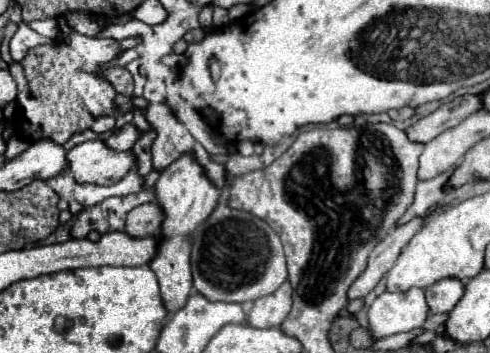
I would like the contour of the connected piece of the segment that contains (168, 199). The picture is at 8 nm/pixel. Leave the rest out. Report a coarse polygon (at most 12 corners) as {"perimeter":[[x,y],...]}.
{"perimeter":[[191,155],[155,183],[163,211],[157,275],[163,305],[193,291],[193,233],[219,201]]}

